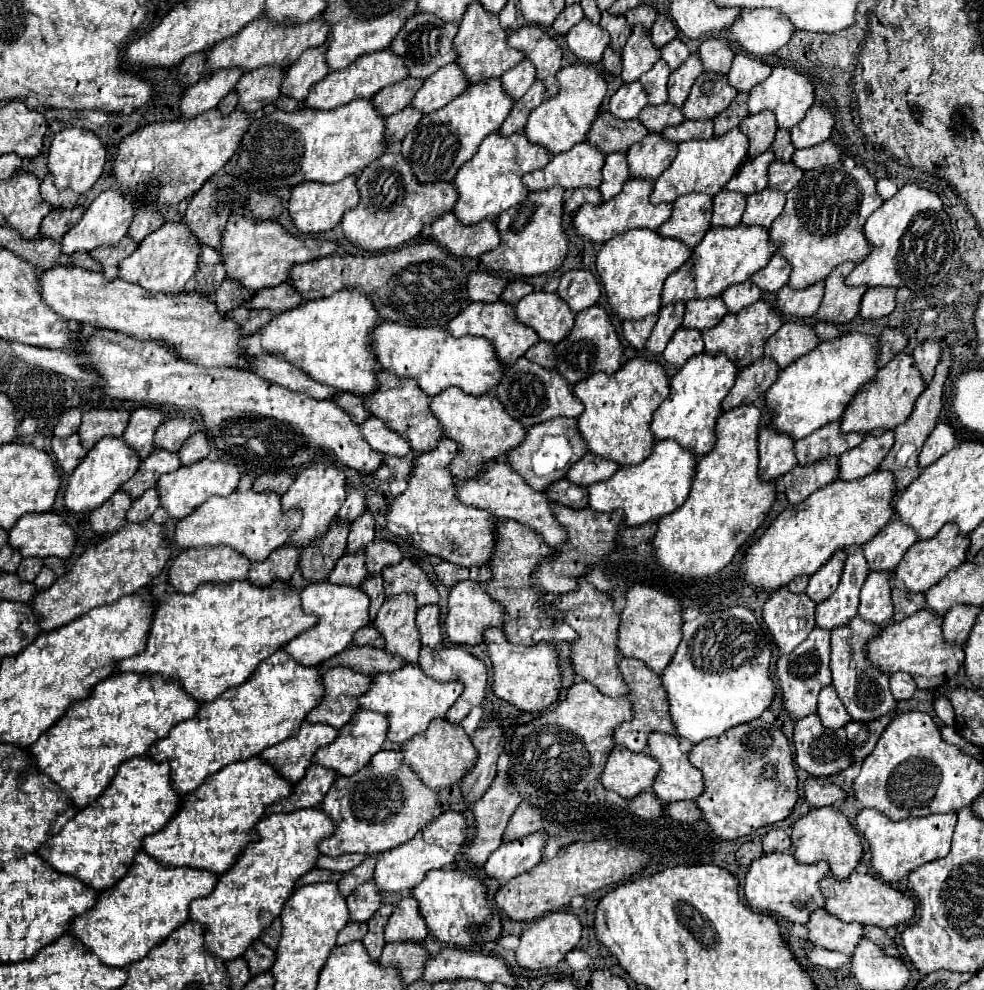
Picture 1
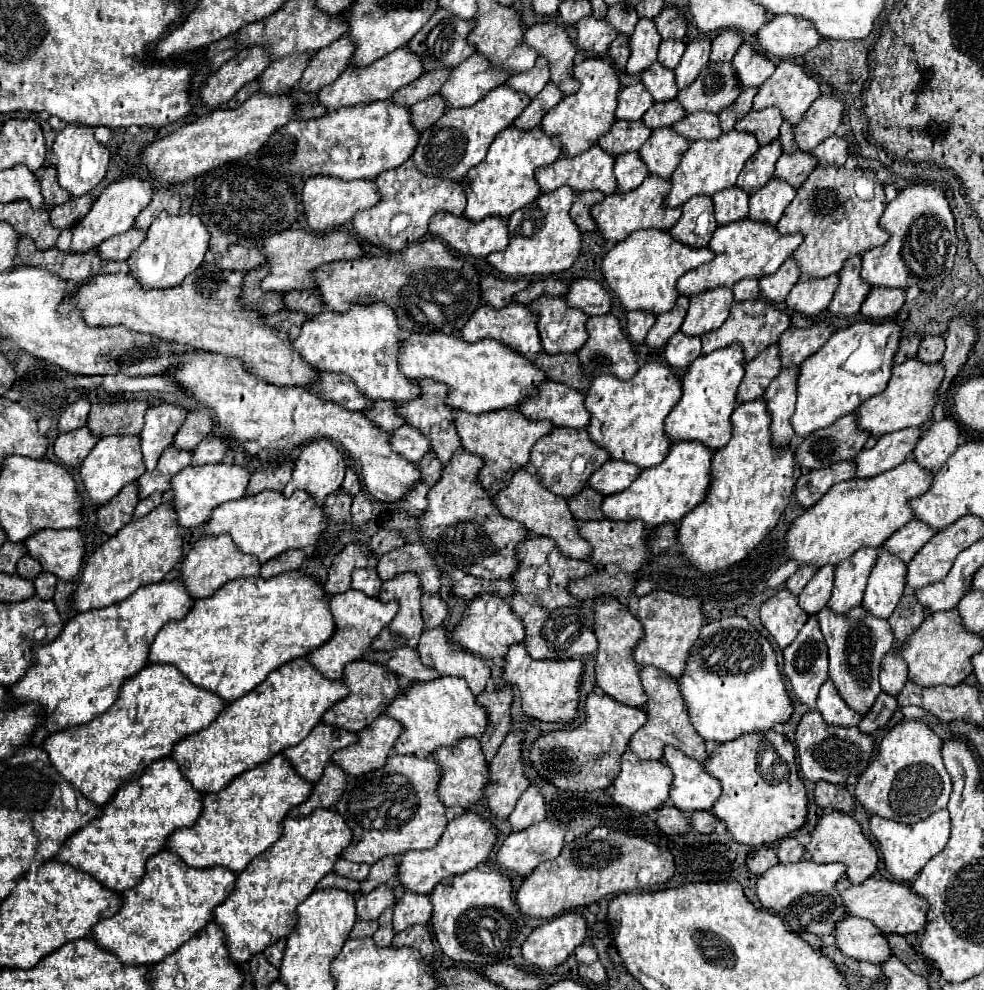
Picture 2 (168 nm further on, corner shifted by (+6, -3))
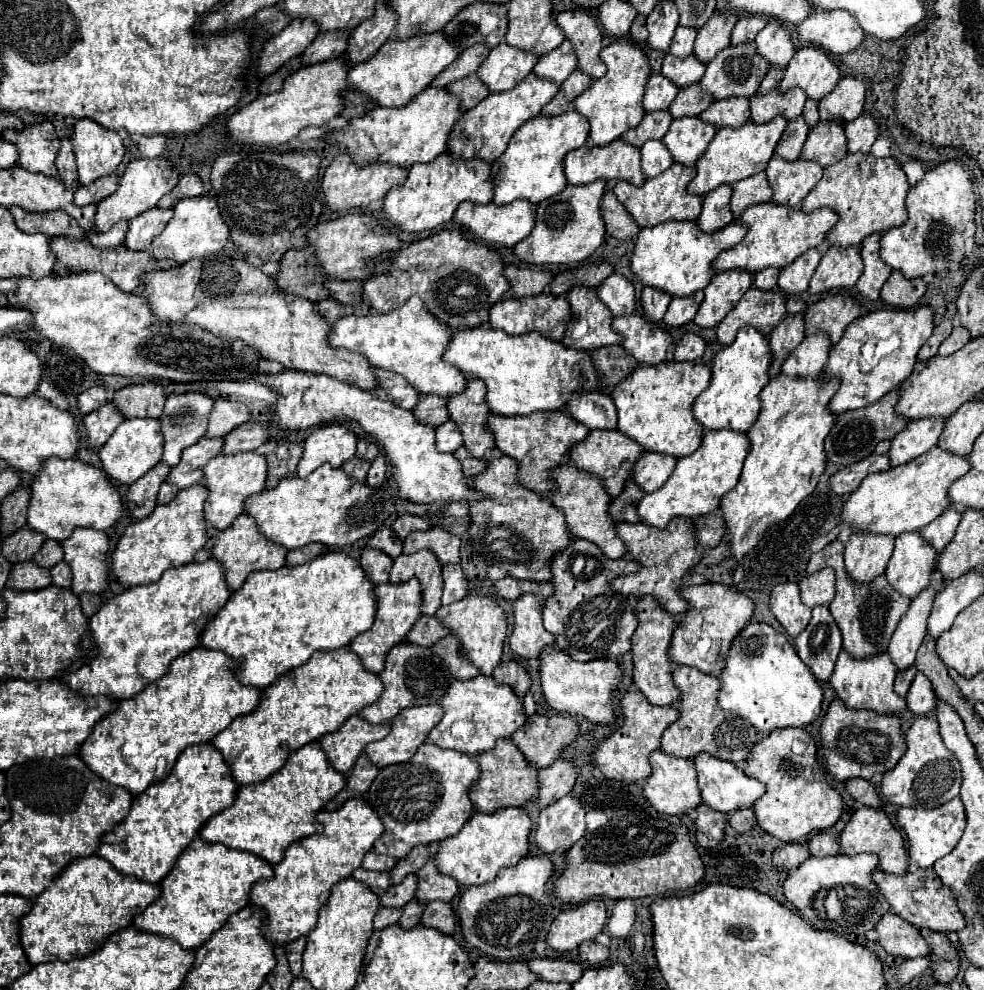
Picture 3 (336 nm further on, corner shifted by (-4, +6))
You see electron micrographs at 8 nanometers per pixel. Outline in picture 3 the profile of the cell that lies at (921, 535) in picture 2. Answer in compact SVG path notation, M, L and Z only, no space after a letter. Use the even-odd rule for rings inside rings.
M951 507L937 521L931 521L931 525L927 525L921 531L921 535L925 537L925 541L929 541L941 553L953 539L959 521L961 521L961 509Z

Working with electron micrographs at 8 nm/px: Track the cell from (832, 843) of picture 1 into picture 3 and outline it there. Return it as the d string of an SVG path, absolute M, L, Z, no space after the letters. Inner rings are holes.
M859 807L847 827L841 833L841 853L845 855L859 855L859 853L875 853L881 857L881 871L895 873L895 875L905 875L909 867L909 857L905 849L903 835L893 827L889 817L881 809L873 807Z

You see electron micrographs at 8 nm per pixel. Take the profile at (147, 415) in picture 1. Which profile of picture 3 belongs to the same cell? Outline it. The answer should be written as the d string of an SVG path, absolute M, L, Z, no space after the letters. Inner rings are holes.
M181 393L181 395L169 395L167 403L165 403L165 411L161 415L161 431L165 435L165 445L163 445L163 461L171 467L179 465L181 461L181 451L195 445L199 439L205 437L207 431L207 423L209 423L209 415L213 409L213 399L205 393Z

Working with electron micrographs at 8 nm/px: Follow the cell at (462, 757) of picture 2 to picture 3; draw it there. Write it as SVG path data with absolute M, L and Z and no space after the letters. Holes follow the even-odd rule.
M497 741L497 749L493 749L493 753L479 753L477 763L481 765L481 779L469 793L477 811L495 813L503 807L521 807L527 801L537 799L539 795L537 767L531 765L511 741Z

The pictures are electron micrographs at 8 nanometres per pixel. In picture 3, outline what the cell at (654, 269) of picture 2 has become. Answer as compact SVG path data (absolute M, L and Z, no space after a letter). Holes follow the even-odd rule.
M665 221L655 227L645 227L635 243L631 257L633 273L643 281L643 285L663 289L673 297L689 297L705 289L713 275L713 261L725 249L731 249L747 235L747 225L733 221L715 233L703 233L695 221Z

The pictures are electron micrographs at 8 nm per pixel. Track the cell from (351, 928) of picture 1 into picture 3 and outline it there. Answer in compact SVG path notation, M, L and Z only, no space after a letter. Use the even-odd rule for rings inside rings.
M381 907L377 917L375 917L375 929L385 929L393 923L399 921L399 917L403 915L403 909L387 909L387 907Z

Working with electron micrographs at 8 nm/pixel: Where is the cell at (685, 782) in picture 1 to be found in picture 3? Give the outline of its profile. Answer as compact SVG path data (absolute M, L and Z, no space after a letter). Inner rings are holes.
M701 753L701 757L695 759L697 775L699 775L699 789L703 795L703 803L721 811L721 813L733 813L737 809L751 807L763 793L765 785L753 777L747 777L741 767L735 767L733 763L721 761L717 757L709 757L707 753Z

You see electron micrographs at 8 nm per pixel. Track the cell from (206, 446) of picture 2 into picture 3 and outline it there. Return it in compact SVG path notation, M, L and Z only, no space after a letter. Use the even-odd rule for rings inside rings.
M249 421L241 425L237 431L229 433L229 437L225 437L223 453L235 455L239 451L255 451L257 447L267 443L267 439L269 439L269 431L263 425Z

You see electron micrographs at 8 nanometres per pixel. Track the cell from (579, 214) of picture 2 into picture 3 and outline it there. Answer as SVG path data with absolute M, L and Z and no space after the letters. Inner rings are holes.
M607 191L601 203L601 213L605 217L607 233L617 239L635 239L639 235L639 225L635 219L625 211L621 201L613 195L613 191Z

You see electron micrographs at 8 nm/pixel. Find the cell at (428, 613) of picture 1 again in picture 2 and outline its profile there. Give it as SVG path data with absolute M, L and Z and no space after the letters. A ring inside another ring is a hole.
M423 594L421 596L421 616L425 630L431 630L435 626L441 626L447 618L447 606L439 598L439 594Z

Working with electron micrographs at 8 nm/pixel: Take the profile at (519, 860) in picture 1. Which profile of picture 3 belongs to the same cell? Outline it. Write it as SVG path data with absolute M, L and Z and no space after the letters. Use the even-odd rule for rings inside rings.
M569 793L541 811L535 843L545 855L565 853L585 835L585 829L585 809L579 799Z

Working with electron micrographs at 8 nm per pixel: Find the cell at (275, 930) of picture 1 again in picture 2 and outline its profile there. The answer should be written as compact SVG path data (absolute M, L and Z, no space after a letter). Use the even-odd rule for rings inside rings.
M281 938L281 940L273 942L273 944L269 944L269 946L263 950L263 954L265 954L265 958L267 958L273 966L279 968L279 962L281 962L281 956L283 956L283 948L285 948L285 940Z

